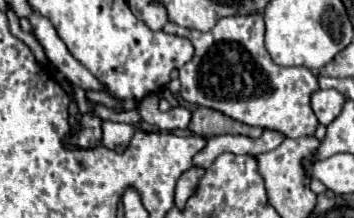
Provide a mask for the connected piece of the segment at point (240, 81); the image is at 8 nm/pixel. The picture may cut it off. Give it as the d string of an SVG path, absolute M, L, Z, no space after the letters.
M263 16L221 18L209 32L189 30L167 22L163 32L185 36L195 46L195 56L179 70L181 96L189 104L223 112L249 126L259 126L285 134L287 138L313 136L319 120L311 108L311 96L319 84L309 68L277 66L265 48Z

